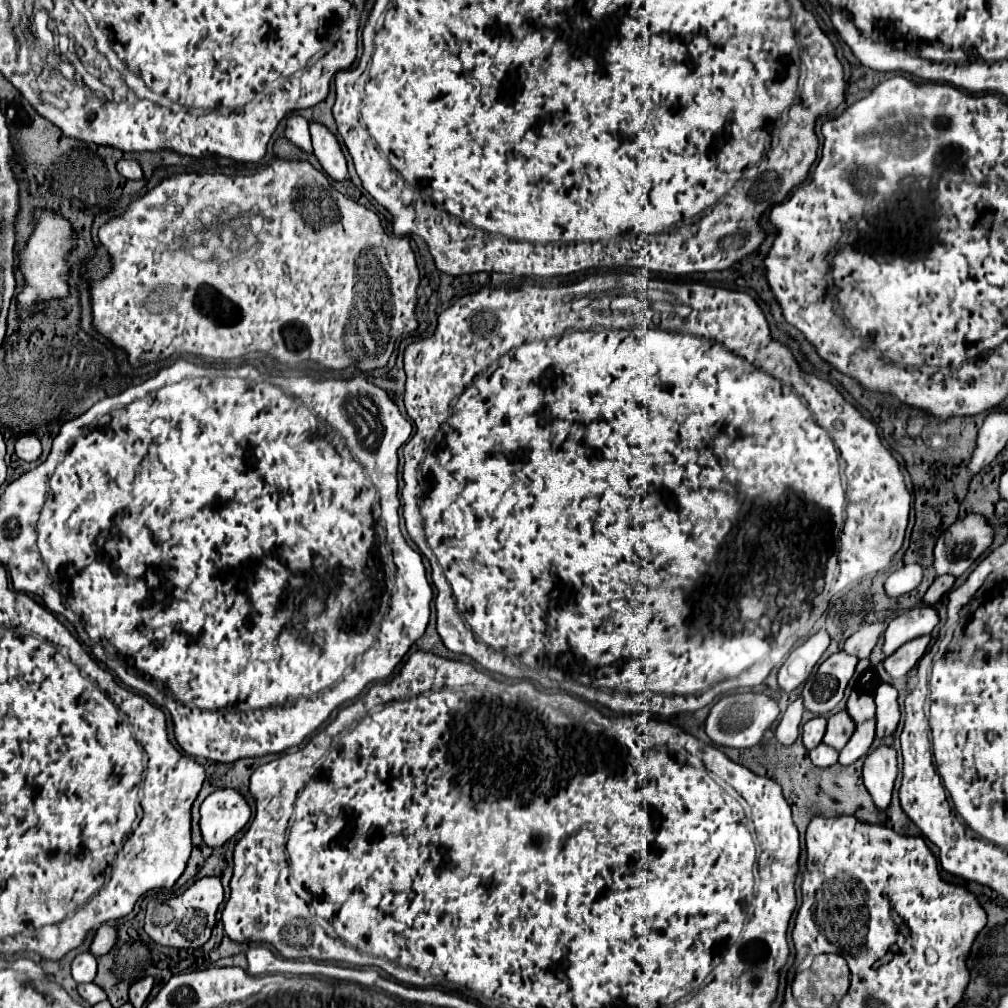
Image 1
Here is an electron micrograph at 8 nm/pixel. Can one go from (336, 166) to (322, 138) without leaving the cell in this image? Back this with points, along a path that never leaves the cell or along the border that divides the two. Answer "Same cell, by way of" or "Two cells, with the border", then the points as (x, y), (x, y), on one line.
Same cell, by way of (324, 154)

